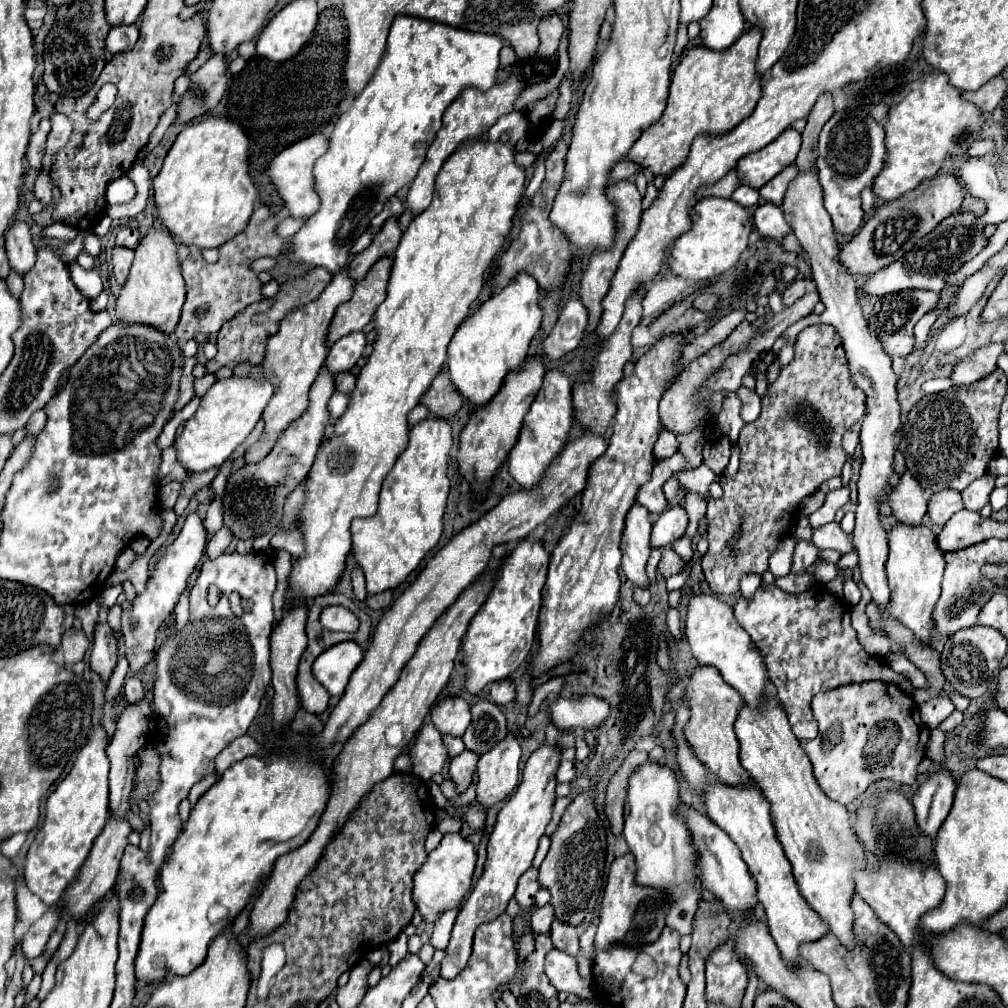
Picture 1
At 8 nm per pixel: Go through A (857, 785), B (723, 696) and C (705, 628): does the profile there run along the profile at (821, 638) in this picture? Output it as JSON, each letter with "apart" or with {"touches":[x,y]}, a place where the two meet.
{"A":{"touches":[835,688]},"B":"apart","C":{"touches":[753,643]}}

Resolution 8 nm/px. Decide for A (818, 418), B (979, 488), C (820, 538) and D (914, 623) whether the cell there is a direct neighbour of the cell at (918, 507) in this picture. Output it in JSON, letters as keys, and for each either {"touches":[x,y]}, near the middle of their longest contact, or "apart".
{"A":"apart","B":"apart","C":"apart","D":{"touches":[909,525]}}

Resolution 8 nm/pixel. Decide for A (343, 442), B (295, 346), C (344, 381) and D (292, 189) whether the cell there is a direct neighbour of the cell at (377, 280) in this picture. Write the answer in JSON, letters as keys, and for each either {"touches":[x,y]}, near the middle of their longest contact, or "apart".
{"A":{"touches":[386,288]},"B":{"touches":[334,313]},"C":"apart","D":"apart"}

